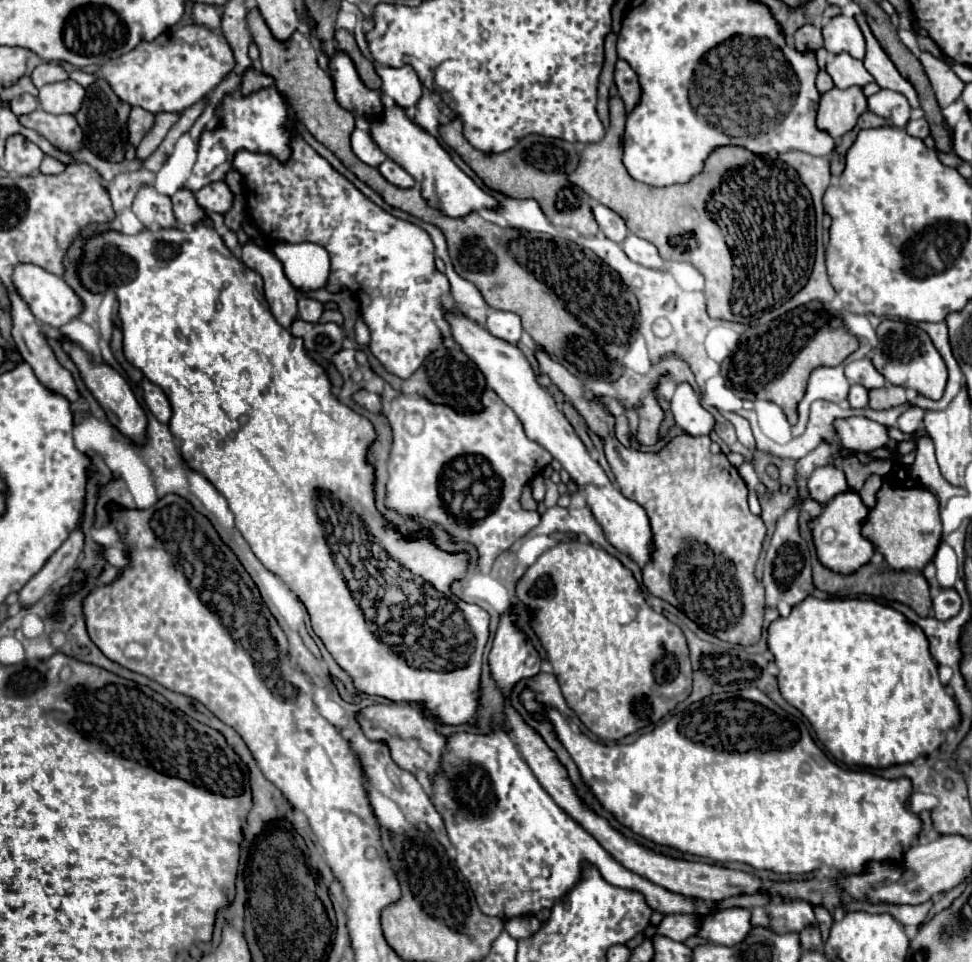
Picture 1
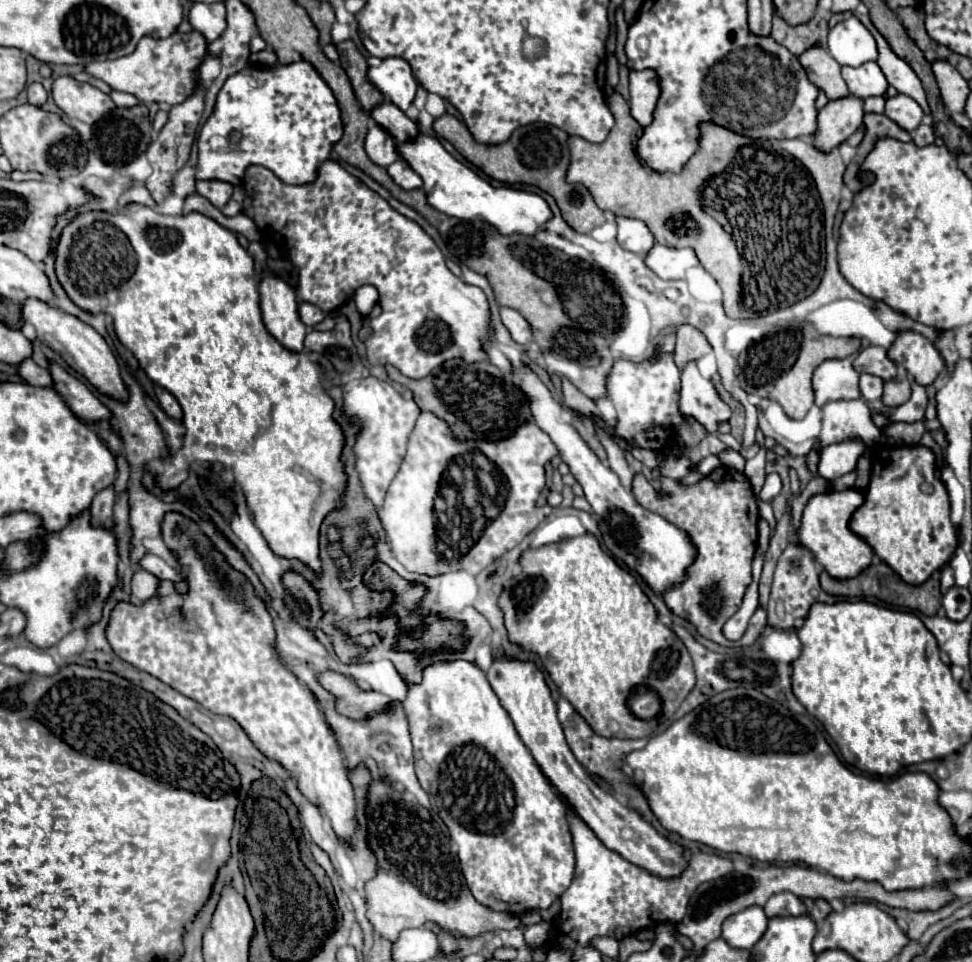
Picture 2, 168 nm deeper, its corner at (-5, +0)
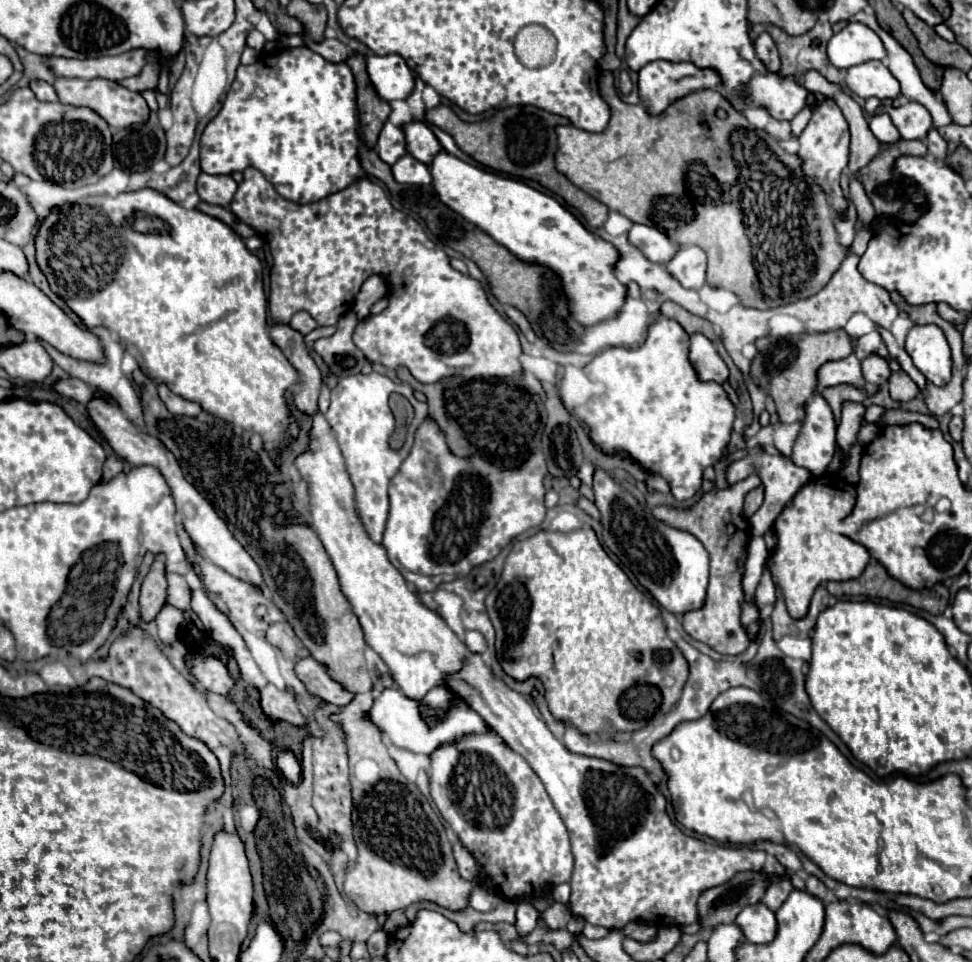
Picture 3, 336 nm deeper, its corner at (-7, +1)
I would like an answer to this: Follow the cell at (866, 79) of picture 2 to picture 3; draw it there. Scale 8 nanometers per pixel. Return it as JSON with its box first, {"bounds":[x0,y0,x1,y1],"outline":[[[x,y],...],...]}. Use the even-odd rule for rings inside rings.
{"bounds":[846,60,900,98],"outline":[[[878,60],[864,62],[860,66],[852,66],[846,70],[848,88],[860,98],[896,98],[900,94],[900,84],[892,76],[892,72]]]}

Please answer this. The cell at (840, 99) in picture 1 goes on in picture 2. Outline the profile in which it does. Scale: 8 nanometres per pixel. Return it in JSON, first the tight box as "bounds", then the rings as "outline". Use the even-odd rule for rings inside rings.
{"bounds":[810,95,864,153],"outline":[[[854,95],[828,101],[818,111],[818,117],[816,117],[818,129],[810,137],[812,145],[822,153],[830,153],[834,147],[842,145],[862,125],[862,117],[864,117],[862,99]]]}

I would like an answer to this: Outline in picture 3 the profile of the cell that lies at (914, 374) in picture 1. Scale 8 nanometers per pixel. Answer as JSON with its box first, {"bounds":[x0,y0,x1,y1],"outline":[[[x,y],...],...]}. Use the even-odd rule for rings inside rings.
{"bounds":[906,326,950,386],"outline":[[[914,326],[906,336],[906,352],[928,382],[944,386],[950,380],[950,348],[938,326]]]}

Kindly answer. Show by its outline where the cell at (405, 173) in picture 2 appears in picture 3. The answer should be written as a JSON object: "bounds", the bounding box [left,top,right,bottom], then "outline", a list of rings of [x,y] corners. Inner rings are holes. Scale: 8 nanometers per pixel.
{"bounds":[392,154,432,186],"outline":[[[404,154],[404,158],[400,158],[394,166],[392,166],[392,174],[396,178],[396,182],[400,184],[414,184],[414,186],[422,186],[422,184],[430,184],[432,176],[426,164],[418,162],[414,156]]]}

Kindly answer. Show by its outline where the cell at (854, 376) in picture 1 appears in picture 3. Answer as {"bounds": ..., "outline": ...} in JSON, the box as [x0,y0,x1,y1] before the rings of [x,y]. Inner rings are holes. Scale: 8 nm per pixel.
{"bounds":[854,332,900,370],"outline":[[[870,332],[870,334],[862,336],[862,338],[858,338],[858,340],[854,342],[854,354],[858,356],[858,360],[864,360],[864,358],[868,358],[868,356],[872,356],[872,354],[878,354],[880,358],[884,358],[884,360],[890,364],[890,370],[898,370],[898,368],[900,368],[898,362],[890,358],[888,348],[886,348],[880,332]]]}

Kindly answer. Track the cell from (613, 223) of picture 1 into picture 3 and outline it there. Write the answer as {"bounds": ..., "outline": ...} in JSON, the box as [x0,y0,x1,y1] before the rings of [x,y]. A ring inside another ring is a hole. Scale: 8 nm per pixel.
{"bounds":[628,224,676,264],"outline":[[[634,224],[628,232],[628,240],[650,260],[658,264],[666,264],[668,258],[676,252],[676,244],[668,240],[666,234],[650,228],[646,224]]]}

